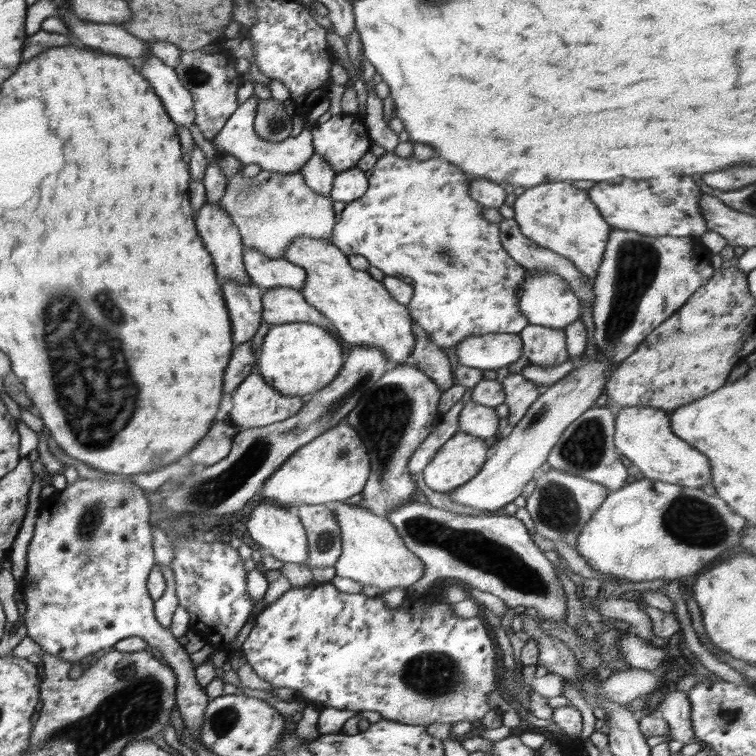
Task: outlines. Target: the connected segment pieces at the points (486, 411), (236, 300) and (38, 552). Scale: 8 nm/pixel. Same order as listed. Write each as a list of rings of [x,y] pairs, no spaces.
[[[471,401],[465,404],[460,412],[459,432],[493,442],[496,432],[499,432],[499,421],[495,408]]]
[[[219,278],[222,294],[232,326],[232,346],[248,342],[263,321],[262,288],[254,284],[238,284]]]
[[[79,478],[72,486],[57,490],[36,520],[27,549],[26,575],[19,583],[26,605],[22,632],[36,641],[44,653],[64,659],[67,665],[82,661],[85,656],[103,648],[113,647],[122,639],[132,636],[144,638],[149,648],[155,647],[163,653],[163,661],[168,662],[177,676],[175,704],[194,742],[202,744],[200,732],[210,697],[197,682],[195,666],[185,647],[155,617],[155,600],[150,598],[147,590],[149,574],[156,565],[149,519],[147,494],[129,480],[110,482]]]

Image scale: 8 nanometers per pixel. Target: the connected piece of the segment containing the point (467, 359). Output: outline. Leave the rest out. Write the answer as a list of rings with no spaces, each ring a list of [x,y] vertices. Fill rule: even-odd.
[[[492,333],[468,336],[456,347],[458,362],[474,369],[497,370],[516,362],[522,354],[519,334]]]

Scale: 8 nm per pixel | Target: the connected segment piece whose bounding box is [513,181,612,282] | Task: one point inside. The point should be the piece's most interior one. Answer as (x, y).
(558, 216)

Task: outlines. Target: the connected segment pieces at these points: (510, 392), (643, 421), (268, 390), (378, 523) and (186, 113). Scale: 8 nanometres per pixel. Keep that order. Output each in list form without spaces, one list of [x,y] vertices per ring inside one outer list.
[[[510,373],[501,385],[505,394],[505,404],[510,409],[507,417],[510,421],[508,427],[500,432],[500,438],[504,438],[525,416],[528,408],[541,395],[543,388],[538,383],[524,378],[522,373]]]
[[[650,406],[623,407],[615,417],[613,444],[620,455],[631,460],[634,472],[640,477],[700,488],[711,482],[711,465],[708,457],[672,433],[669,415],[666,411]]]
[[[250,373],[232,392],[234,396],[229,419],[231,424],[238,429],[264,427],[278,422],[283,422],[295,416],[305,406],[301,396],[288,396],[278,392],[268,383],[263,381],[260,374]]]
[[[342,501],[334,510],[340,527],[341,556],[335,564],[335,576],[352,578],[364,585],[378,586],[383,591],[391,588],[410,588],[425,573],[425,564],[415,556],[397,536],[396,528],[387,518],[374,514],[362,506]]]
[[[150,56],[144,63],[133,62],[137,70],[150,81],[168,116],[180,127],[190,128],[196,118],[194,99],[192,93],[182,86],[177,72],[154,56]]]

